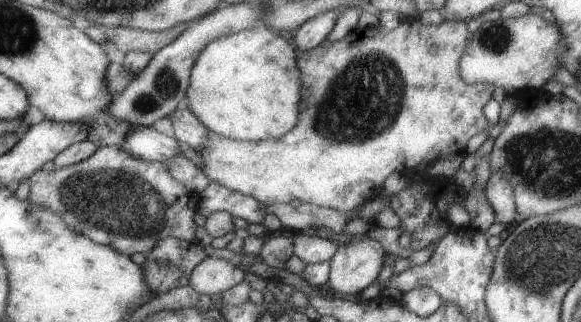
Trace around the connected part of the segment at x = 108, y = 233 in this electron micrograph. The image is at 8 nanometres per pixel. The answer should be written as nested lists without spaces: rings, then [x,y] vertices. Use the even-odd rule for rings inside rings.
[[[118,146],[98,147],[86,160],[75,165],[55,167],[51,171],[38,169],[30,176],[29,198],[34,204],[57,212],[64,225],[86,235],[101,245],[111,246],[120,254],[130,256],[134,252],[143,255],[160,239],[174,237],[186,242],[196,241],[196,224],[192,219],[197,212],[198,192],[188,191],[167,172],[167,162],[148,162],[131,157]],[[120,170],[138,170],[138,176],[124,174]]]

